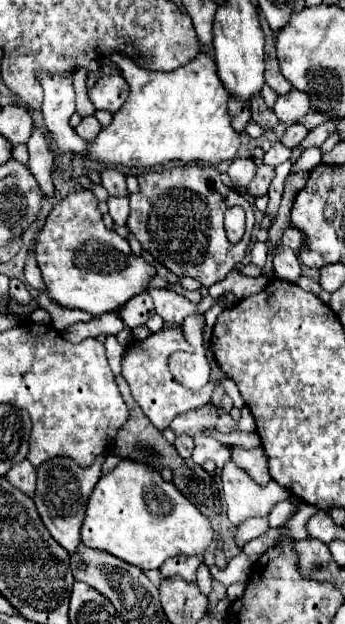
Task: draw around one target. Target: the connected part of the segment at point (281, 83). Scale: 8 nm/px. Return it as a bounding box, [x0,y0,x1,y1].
[264,34,292,94]

